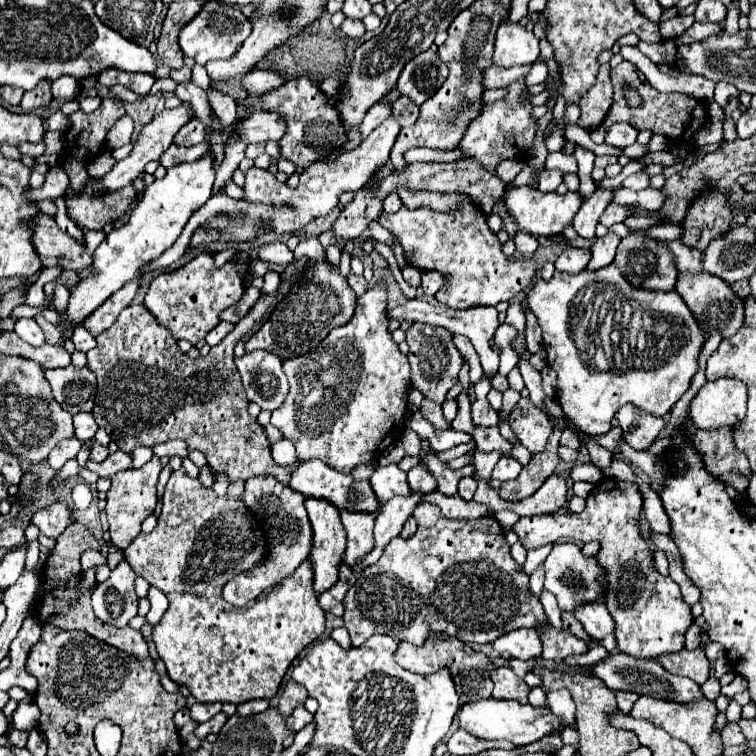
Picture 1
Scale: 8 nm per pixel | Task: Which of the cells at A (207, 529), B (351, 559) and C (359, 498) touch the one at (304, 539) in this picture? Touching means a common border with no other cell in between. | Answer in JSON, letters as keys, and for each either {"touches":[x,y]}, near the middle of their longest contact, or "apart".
{"A":{"touches":[257,565]},"B":"apart","C":{"touches":[297,491]}}

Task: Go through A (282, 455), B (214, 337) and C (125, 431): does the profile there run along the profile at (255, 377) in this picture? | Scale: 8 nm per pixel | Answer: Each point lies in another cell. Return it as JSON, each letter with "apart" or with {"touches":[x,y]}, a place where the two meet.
{"A":"apart","B":"apart","C":{"touches":[240,379]}}

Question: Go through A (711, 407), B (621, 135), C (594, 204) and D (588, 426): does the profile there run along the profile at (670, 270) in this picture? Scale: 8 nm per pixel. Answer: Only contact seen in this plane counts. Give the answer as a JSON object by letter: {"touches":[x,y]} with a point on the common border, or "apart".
{"A":"apart","B":"apart","C":"apart","D":{"touches":[638,287]}}

